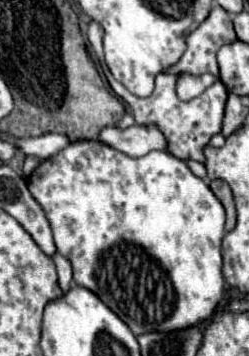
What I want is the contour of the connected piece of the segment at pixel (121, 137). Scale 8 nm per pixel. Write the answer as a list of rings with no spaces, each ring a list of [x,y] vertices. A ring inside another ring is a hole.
[[[109,125],[101,129],[99,141],[131,157],[141,157],[149,151],[167,151],[167,139],[159,133],[157,125],[133,125],[127,129]]]

